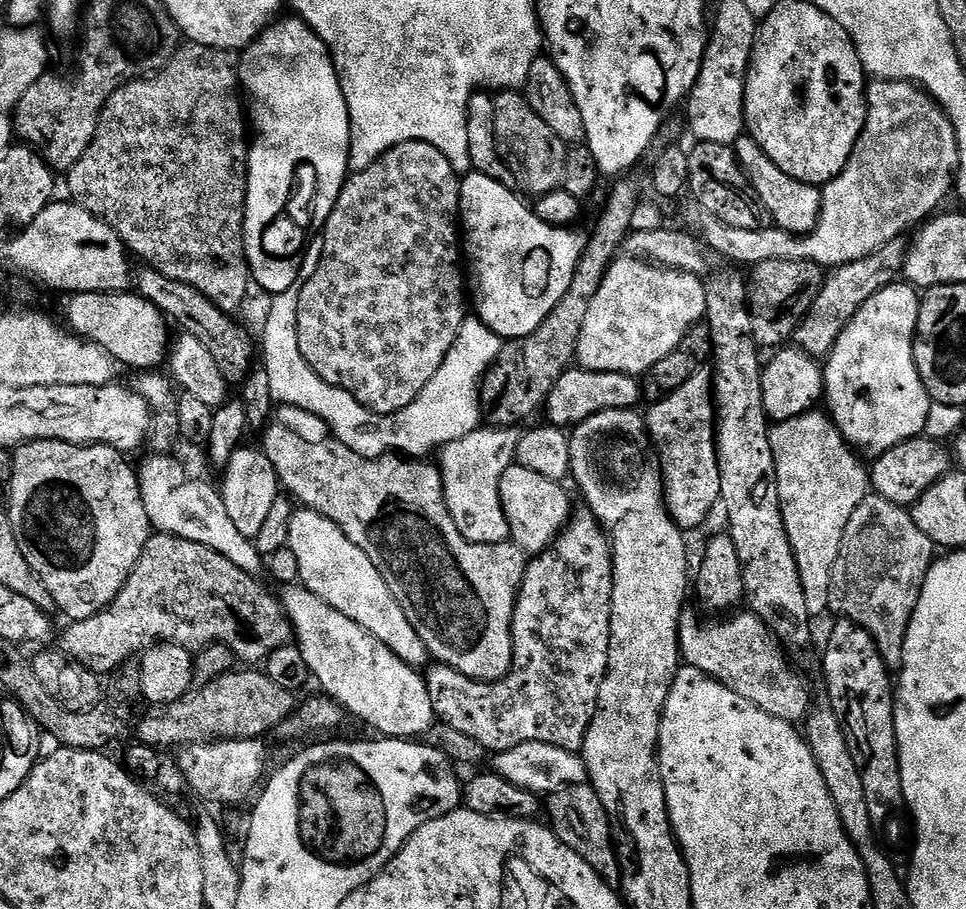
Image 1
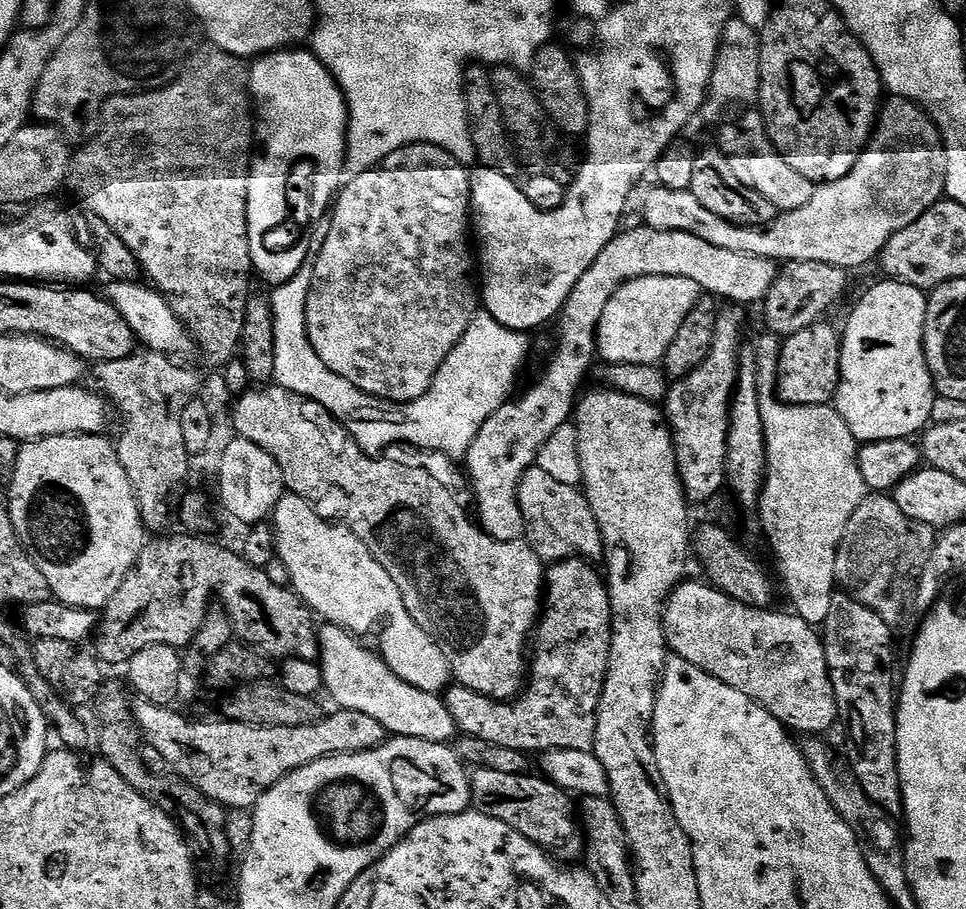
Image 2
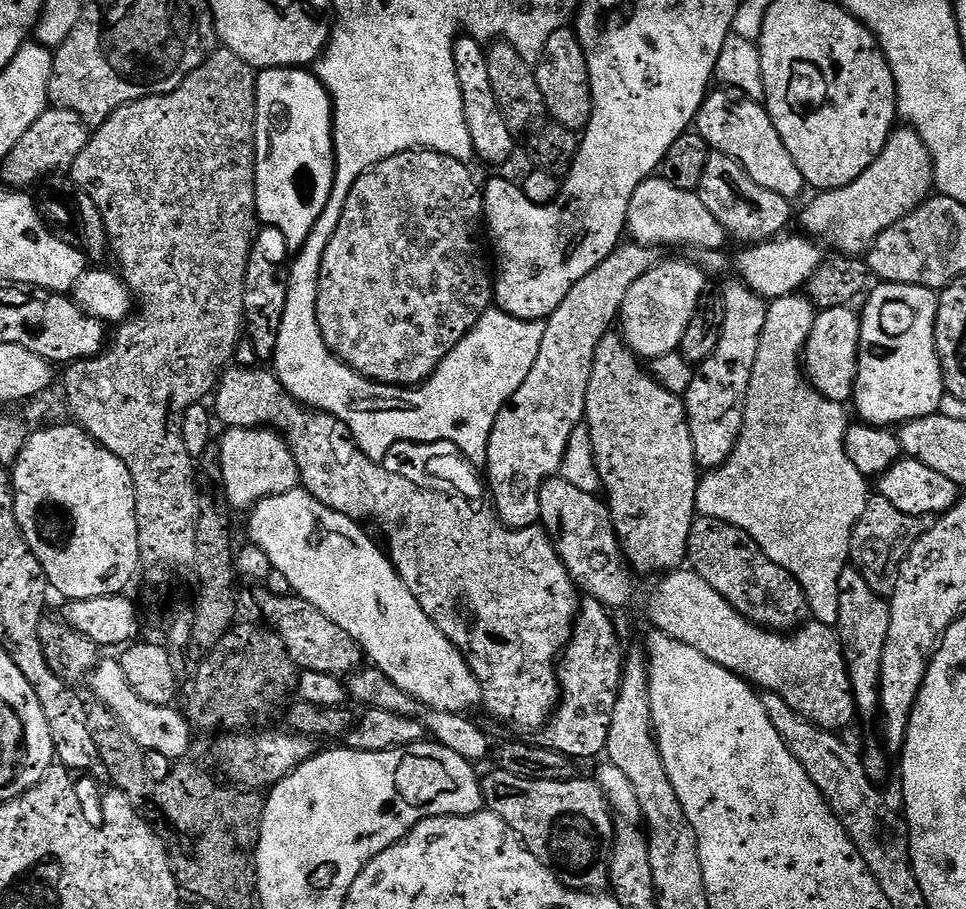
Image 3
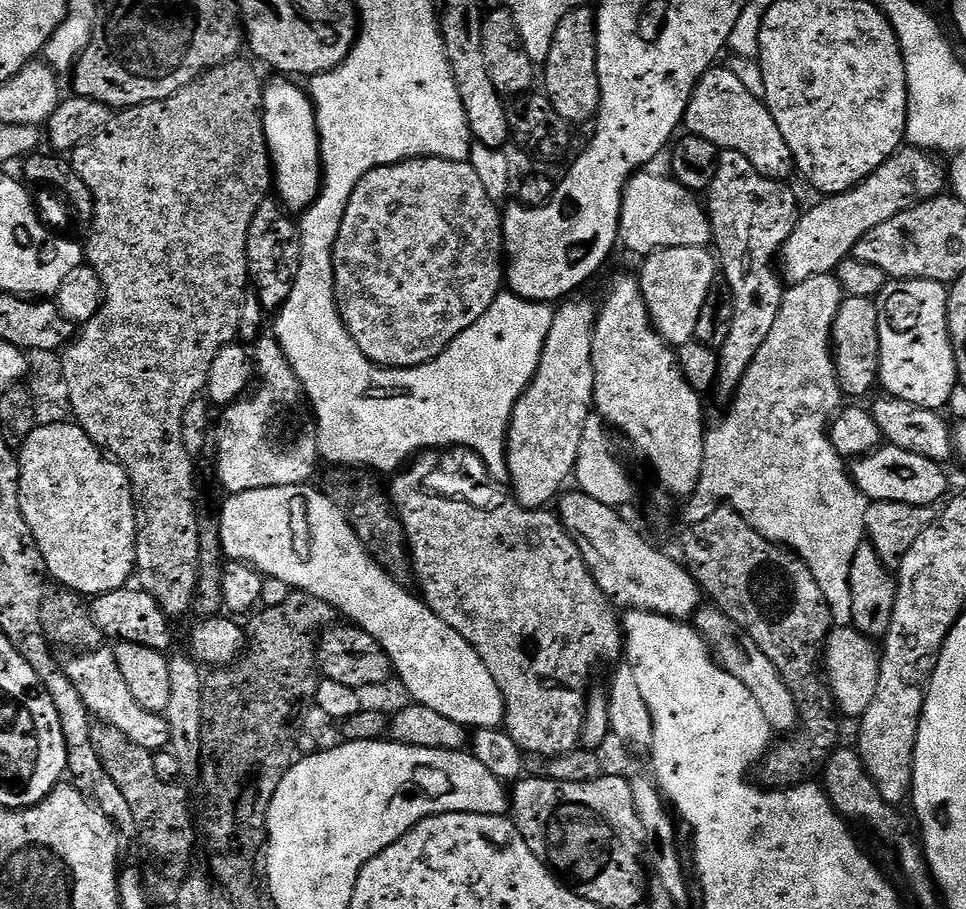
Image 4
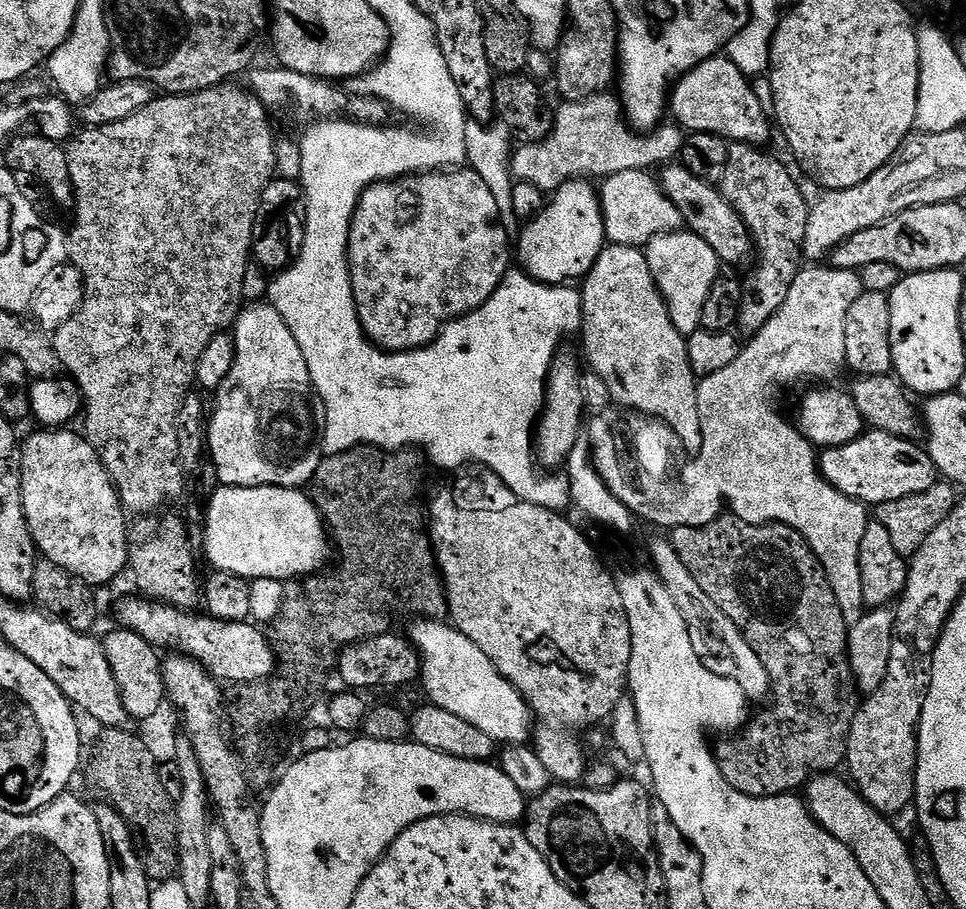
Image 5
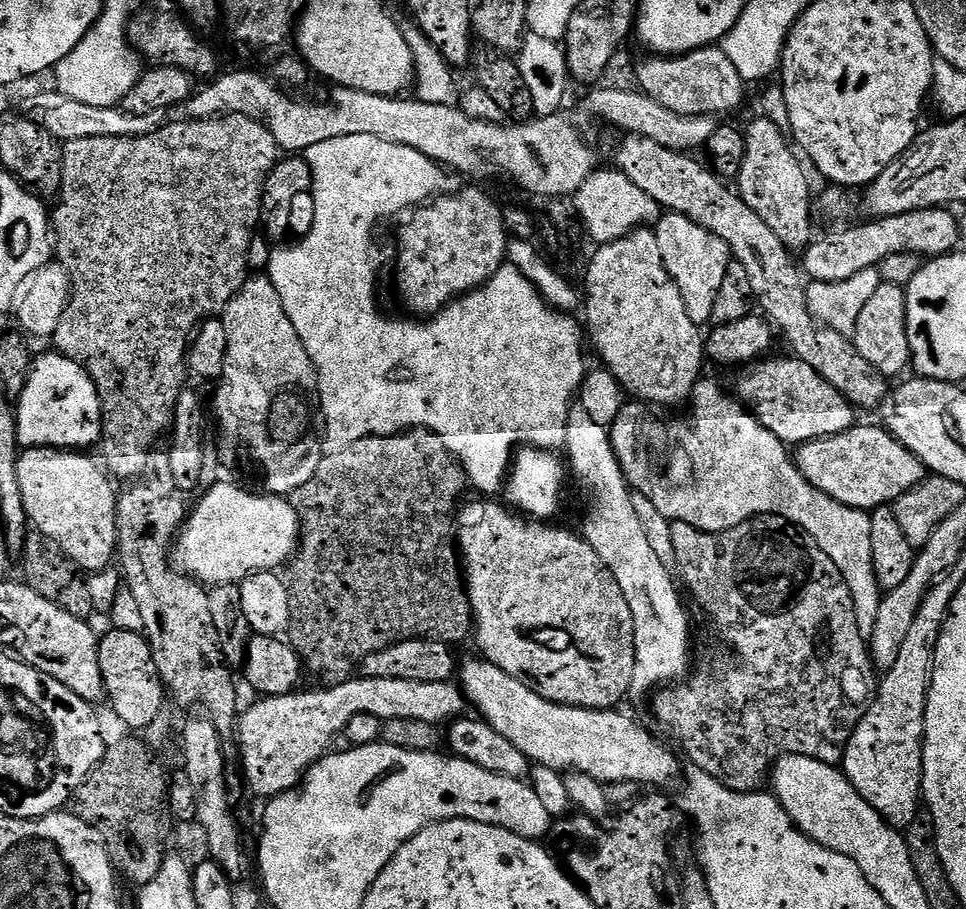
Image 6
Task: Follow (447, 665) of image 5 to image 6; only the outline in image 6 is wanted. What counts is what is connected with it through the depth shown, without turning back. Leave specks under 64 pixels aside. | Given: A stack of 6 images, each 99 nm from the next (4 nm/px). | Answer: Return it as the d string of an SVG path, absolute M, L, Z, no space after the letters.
M475 659L465 664L463 661L458 668L458 684L467 703L471 707L473 704L502 738L514 742L533 765L581 772L605 786L620 784L623 780L633 780L636 784L668 784L675 778L675 758L620 710L555 704L510 678L506 670L498 670L490 661Z

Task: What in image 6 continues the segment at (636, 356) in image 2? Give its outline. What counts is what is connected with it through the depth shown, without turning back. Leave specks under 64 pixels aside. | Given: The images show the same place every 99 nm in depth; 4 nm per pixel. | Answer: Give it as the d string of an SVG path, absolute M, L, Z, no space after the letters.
M680 212L661 215L654 231L658 238L658 250L662 253L662 262L680 291L682 302L686 304L686 314L690 314L696 324L707 325L714 314L714 302L718 299L718 290L722 287L722 277L726 274L730 259L726 242L702 226L690 222L690 218Z

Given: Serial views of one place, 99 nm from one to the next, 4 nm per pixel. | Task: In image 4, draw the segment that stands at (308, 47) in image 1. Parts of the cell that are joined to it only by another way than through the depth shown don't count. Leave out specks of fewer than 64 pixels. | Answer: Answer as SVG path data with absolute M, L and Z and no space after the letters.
M276 78L273 84L264 84L264 133L268 154L272 158L274 192L285 209L292 214L303 213L318 198L322 169L320 166L320 132L316 129L316 109L305 89L288 78Z

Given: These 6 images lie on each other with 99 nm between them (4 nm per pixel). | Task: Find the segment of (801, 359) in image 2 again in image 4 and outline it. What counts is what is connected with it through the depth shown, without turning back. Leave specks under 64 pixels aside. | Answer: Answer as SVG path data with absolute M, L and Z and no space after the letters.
M847 297L840 303L836 320L832 323L832 361L836 364L836 377L845 397L864 396L878 384L880 375L880 343L878 342L878 310L875 299Z

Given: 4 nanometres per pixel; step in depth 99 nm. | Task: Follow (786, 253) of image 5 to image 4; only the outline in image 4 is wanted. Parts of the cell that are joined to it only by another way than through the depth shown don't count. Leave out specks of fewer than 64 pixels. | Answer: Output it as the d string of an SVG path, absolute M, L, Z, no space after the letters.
M725 148L716 157L714 182L710 182L706 193L706 211L712 223L718 268L730 286L732 298L730 334L726 334L726 342L718 349L714 377L715 391L720 391L725 398L735 393L746 370L750 370L750 362L762 350L762 342L766 342L782 306L786 284L776 263L786 238L794 234L794 226L802 215L802 208L796 205L796 196L788 186L778 180L768 180L754 170L746 154Z

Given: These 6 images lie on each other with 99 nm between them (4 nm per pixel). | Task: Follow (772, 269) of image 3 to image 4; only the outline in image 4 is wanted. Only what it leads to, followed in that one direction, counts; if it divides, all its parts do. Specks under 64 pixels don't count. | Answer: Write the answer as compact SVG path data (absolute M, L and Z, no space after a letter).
M901 147L899 152L894 153L864 183L856 185L848 192L839 192L836 196L821 199L821 204L814 205L809 212L807 209L801 215L800 221L794 226L794 234L790 234L790 238L786 238L784 247L780 250L778 268L782 273L783 279L789 285L794 285L798 282L806 282L806 278L835 273L836 267L843 260L851 257L854 246L862 237L870 234L870 230L874 230L874 226L878 226L906 210L910 210L916 204L933 200L935 196L941 195L946 188L946 172L942 164L939 164L936 160L939 159L935 155L925 152L922 148Z

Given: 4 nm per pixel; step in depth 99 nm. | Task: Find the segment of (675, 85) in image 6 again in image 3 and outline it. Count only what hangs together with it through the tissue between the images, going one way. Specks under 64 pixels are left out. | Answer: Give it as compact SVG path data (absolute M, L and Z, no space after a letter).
M717 87L709 91L702 102L694 128L712 152L721 152L737 160L758 186L791 201L806 192L802 170L798 170L794 158L790 158L790 150L786 150L778 130L774 130L774 122L761 101L744 96L737 88Z

